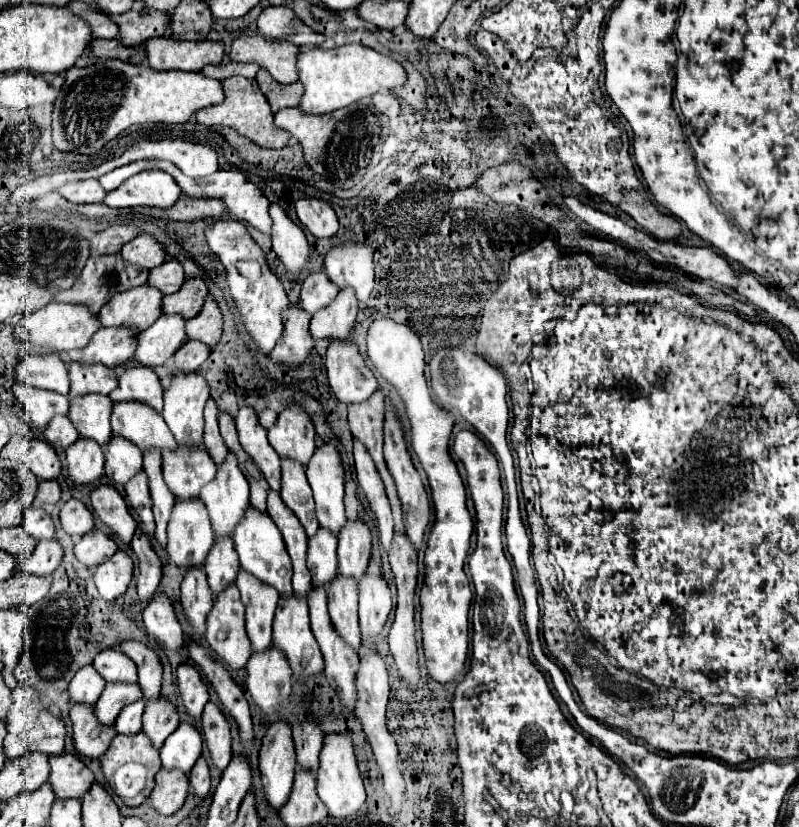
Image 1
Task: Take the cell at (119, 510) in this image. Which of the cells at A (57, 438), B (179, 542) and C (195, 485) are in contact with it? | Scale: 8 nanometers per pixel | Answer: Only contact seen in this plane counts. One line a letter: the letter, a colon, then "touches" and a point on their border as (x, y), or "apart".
A: apart
B: apart
C: apart

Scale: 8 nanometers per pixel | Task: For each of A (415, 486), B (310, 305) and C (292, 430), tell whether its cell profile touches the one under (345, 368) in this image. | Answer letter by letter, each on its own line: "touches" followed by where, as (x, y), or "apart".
A: apart
B: apart
C: apart

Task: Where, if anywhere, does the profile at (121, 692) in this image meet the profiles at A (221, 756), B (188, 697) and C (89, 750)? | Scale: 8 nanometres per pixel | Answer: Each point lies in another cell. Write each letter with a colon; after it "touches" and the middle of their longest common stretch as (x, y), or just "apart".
A: apart
B: apart
C: touches (96, 720)

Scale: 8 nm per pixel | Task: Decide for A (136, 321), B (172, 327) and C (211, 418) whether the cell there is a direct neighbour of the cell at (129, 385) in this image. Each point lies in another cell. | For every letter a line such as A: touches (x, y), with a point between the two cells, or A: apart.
A: apart
B: touches (145, 367)
C: apart

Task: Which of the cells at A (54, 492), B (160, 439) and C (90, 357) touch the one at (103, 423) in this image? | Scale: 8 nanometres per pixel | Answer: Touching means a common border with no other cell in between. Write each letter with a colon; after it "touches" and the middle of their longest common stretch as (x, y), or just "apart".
A: apart
B: touches (110, 421)
C: apart

